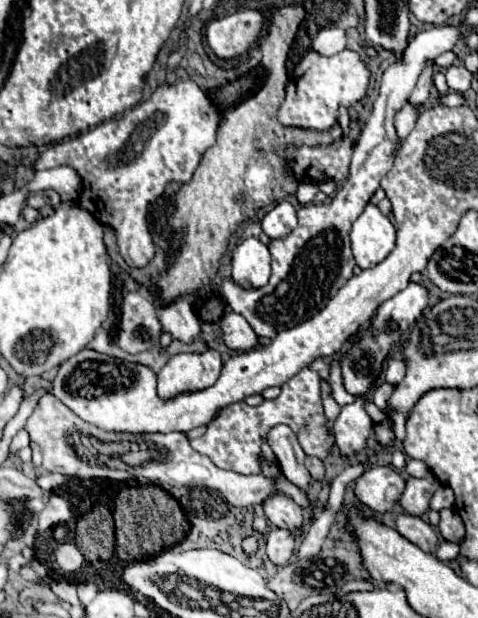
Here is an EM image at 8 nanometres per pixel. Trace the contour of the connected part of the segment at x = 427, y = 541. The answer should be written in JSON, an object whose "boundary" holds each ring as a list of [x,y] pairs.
{"boundary":[[[399,514],[395,520],[395,528],[401,536],[405,536],[409,542],[413,542],[415,546],[419,546],[423,552],[433,554],[437,550],[437,534],[431,528],[431,524],[423,522],[419,516],[411,516],[411,514]]]}

